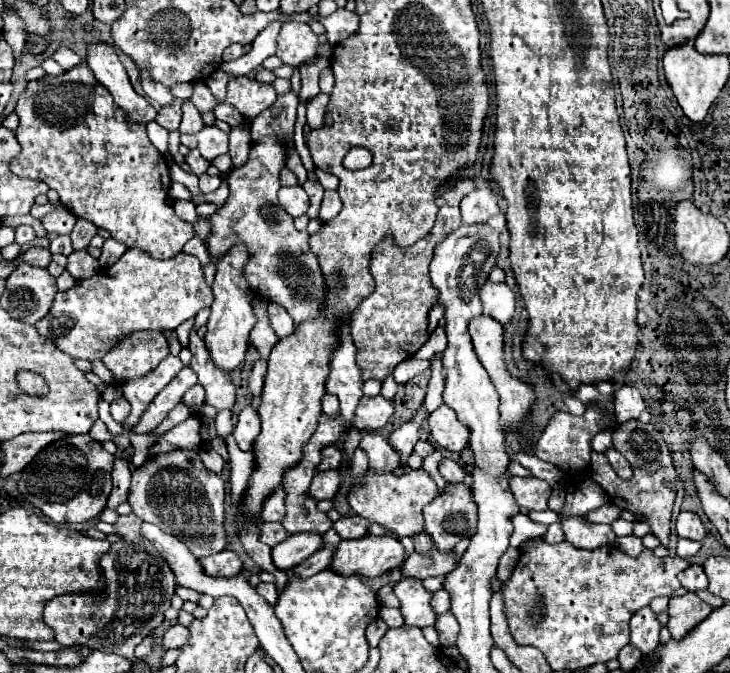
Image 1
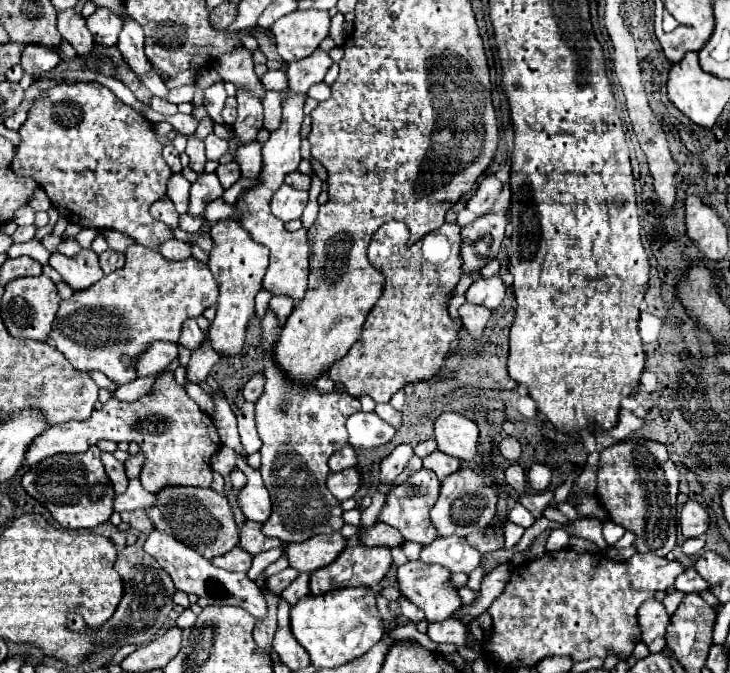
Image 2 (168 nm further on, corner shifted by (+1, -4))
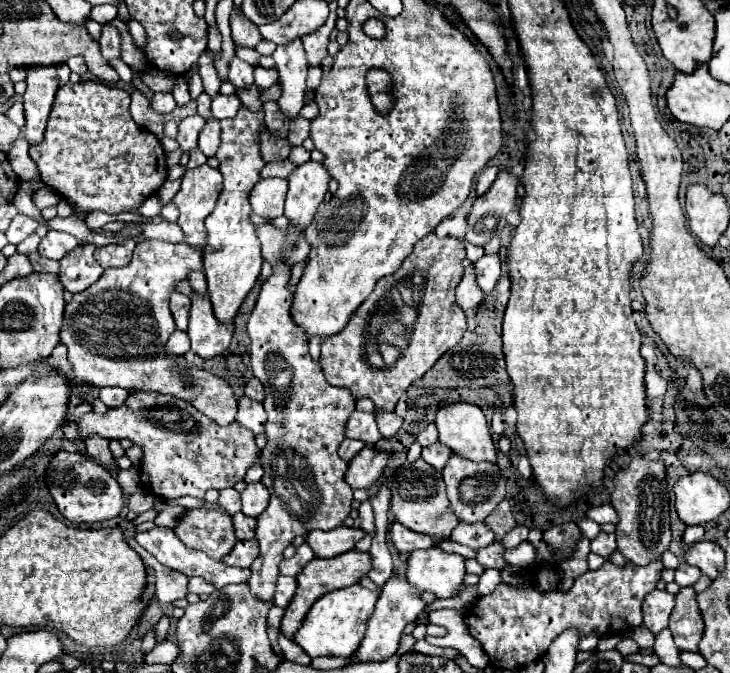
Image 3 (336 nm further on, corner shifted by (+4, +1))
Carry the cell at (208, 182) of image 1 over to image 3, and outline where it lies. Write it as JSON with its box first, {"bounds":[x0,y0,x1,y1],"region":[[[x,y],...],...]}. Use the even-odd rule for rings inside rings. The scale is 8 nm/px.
{"bounds":[174,165,222,247],"region":[[[210,165],[188,169],[182,177],[180,191],[174,195],[174,203],[180,211],[178,225],[186,235],[186,243],[192,247],[206,247],[204,219],[216,207],[222,189],[222,175]]]}

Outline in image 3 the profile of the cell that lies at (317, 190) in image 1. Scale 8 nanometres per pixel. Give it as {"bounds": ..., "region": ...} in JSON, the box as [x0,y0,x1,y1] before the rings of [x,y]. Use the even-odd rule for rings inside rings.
{"bounds":[288,147,310,165],"region":[[[292,147],[288,159],[290,159],[294,165],[302,165],[302,163],[310,161],[310,151],[306,151],[304,147]]]}

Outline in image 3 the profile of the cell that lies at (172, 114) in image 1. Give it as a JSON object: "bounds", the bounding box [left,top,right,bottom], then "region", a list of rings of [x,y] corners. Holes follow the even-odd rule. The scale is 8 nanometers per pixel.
{"bounds":[152,93,176,113],"region":[[[154,93],[152,95],[152,107],[158,113],[170,113],[176,109],[176,101],[170,93]]]}

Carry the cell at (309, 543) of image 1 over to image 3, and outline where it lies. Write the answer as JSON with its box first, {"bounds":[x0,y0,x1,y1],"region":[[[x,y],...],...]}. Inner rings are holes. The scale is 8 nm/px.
{"bounds":[306,525,364,559],"region":[[[340,525],[332,531],[312,531],[306,535],[306,543],[320,559],[332,559],[338,557],[350,549],[354,549],[354,543],[364,537],[364,531],[358,527],[346,527]]]}

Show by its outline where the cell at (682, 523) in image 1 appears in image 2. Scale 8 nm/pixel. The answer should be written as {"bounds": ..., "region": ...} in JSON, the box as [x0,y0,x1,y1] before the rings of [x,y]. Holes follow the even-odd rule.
{"bounds":[679,500,709,538],"region":[[[689,500],[681,510],[679,526],[681,526],[681,532],[685,538],[695,538],[695,536],[699,538],[709,528],[709,514],[699,502]]]}

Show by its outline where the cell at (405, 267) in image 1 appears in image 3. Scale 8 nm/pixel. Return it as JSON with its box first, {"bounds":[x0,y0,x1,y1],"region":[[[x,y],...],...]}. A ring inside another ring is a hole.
{"bounds":[320,233,466,411],"region":[[[430,233],[420,239],[402,267],[376,283],[374,293],[358,307],[346,329],[322,343],[320,365],[328,383],[350,389],[356,399],[370,397],[376,411],[394,411],[402,393],[452,349],[466,331],[466,315],[454,299],[454,289],[464,275],[464,257],[464,245],[456,237],[440,239],[436,233]],[[386,309],[390,313],[382,315]],[[380,343],[398,349],[398,359],[392,367],[376,361],[378,353],[374,353],[374,347]],[[350,353],[354,353],[352,359],[358,363],[350,363]]]}

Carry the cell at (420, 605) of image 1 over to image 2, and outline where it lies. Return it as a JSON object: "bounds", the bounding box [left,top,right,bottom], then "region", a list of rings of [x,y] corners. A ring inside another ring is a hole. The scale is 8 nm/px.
{"bounds":[397,562,463,622],"region":[[[405,562],[397,568],[397,584],[405,598],[409,598],[415,606],[419,606],[427,622],[441,622],[463,604],[457,596],[457,588],[451,584],[451,572],[439,564],[425,564],[425,562]]]}

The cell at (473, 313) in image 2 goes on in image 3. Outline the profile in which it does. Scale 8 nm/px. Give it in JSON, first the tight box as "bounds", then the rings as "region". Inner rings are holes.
{"bounds":[456,267,482,311],"region":[[[468,267],[464,271],[464,277],[456,287],[456,301],[464,311],[472,311],[482,303],[482,291],[474,281],[474,267]]]}

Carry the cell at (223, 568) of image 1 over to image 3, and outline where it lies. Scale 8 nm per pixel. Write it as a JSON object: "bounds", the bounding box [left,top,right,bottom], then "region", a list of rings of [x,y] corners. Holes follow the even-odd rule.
{"bounds":[222,541,258,567],"region":[[[236,541],[234,549],[222,559],[230,567],[250,567],[252,561],[258,557],[258,541]]]}

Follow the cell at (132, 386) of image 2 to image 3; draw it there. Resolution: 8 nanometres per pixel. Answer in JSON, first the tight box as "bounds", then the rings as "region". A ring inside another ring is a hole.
{"bounds":[166,329,190,355],"region":[[[176,329],[176,331],[172,333],[172,337],[168,339],[168,343],[166,343],[166,351],[172,353],[172,355],[184,355],[188,349],[190,349],[188,333]]]}

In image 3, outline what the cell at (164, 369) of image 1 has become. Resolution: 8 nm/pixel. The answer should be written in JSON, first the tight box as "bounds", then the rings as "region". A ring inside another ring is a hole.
{"bounds":[76,391,260,499],"region":[[[154,391],[128,395],[124,405],[110,407],[104,415],[88,411],[84,417],[80,417],[80,421],[76,421],[76,427],[80,429],[80,437],[84,437],[84,441],[90,435],[100,435],[106,439],[126,437],[134,445],[142,447],[142,489],[148,489],[148,493],[156,497],[168,499],[184,495],[204,499],[204,493],[212,487],[234,487],[236,481],[244,479],[246,469],[256,463],[260,455],[254,435],[236,421],[230,427],[220,427],[200,411],[192,409],[192,403]]]}

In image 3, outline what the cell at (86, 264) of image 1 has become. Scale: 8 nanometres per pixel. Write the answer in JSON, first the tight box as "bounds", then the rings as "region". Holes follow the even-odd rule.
{"bounds":[58,244,104,293],"region":[[[92,244],[78,245],[72,253],[68,253],[68,257],[60,259],[58,277],[64,289],[70,293],[80,293],[98,281],[104,269],[94,261],[96,249],[96,245]]]}

